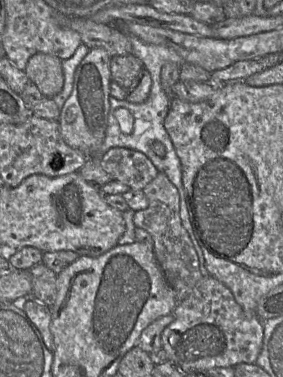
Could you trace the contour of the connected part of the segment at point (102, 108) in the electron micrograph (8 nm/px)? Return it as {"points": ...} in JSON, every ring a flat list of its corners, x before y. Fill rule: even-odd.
{"points":[[91,48,77,66,73,89,58,119,60,133,67,145,91,157,104,141,110,110,111,57,103,48]]}

